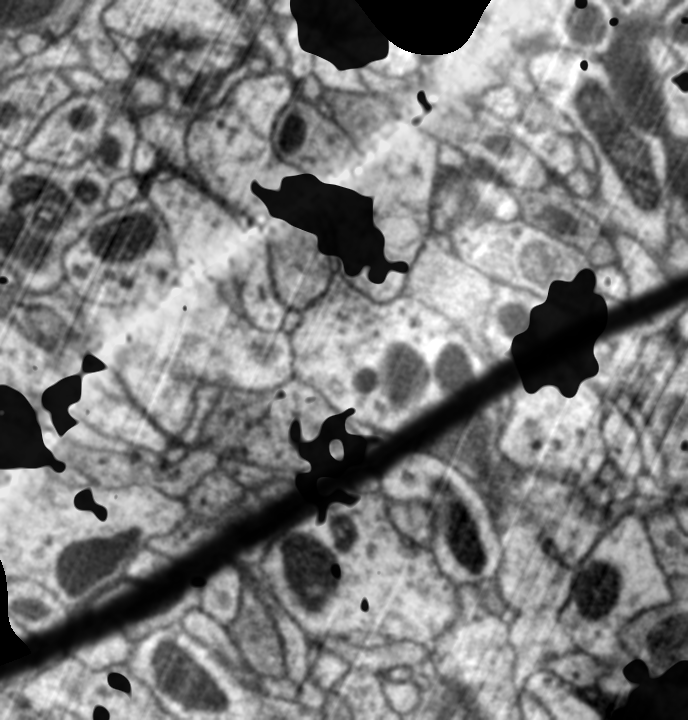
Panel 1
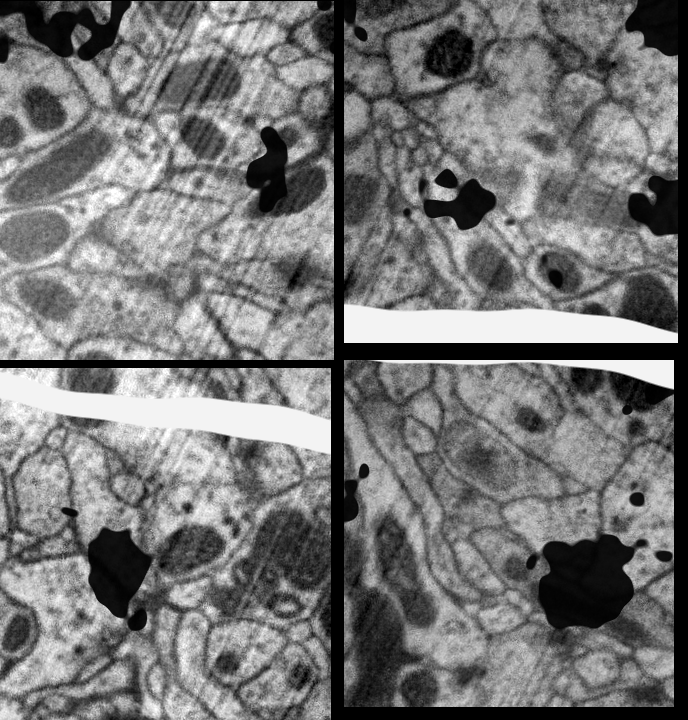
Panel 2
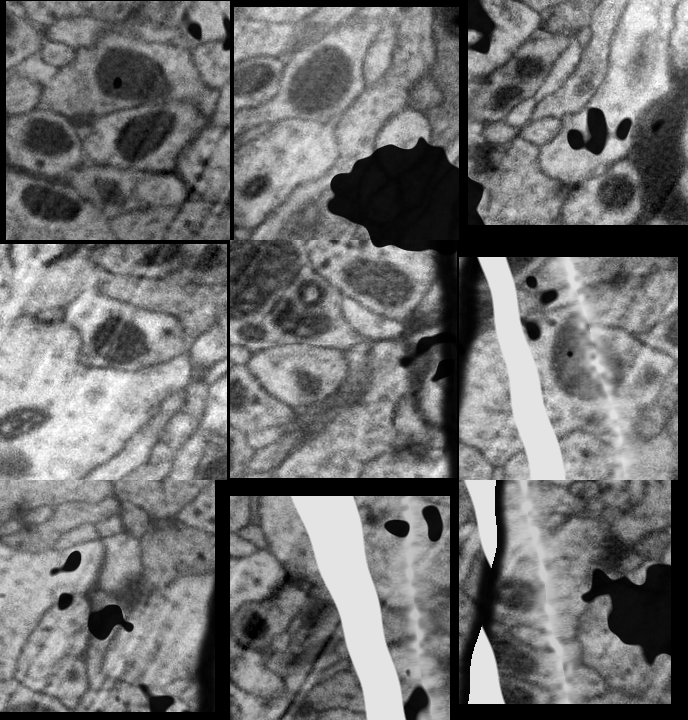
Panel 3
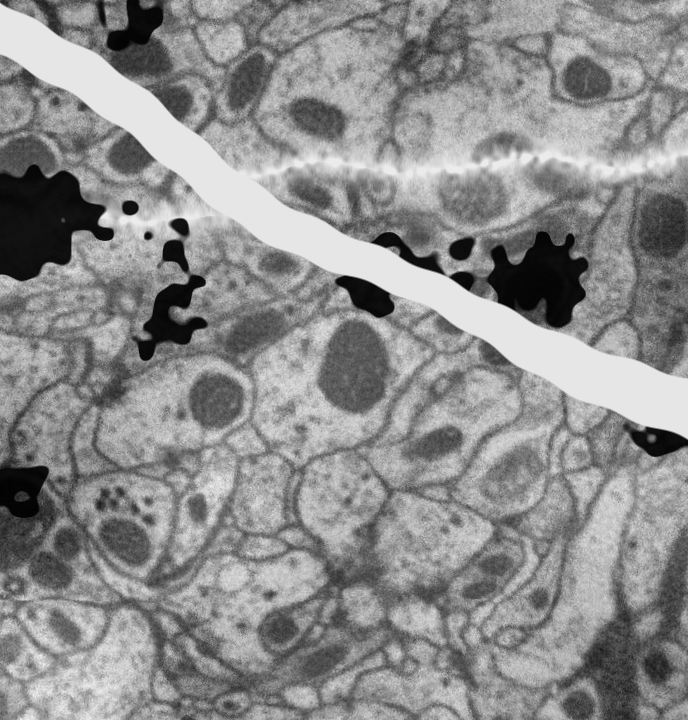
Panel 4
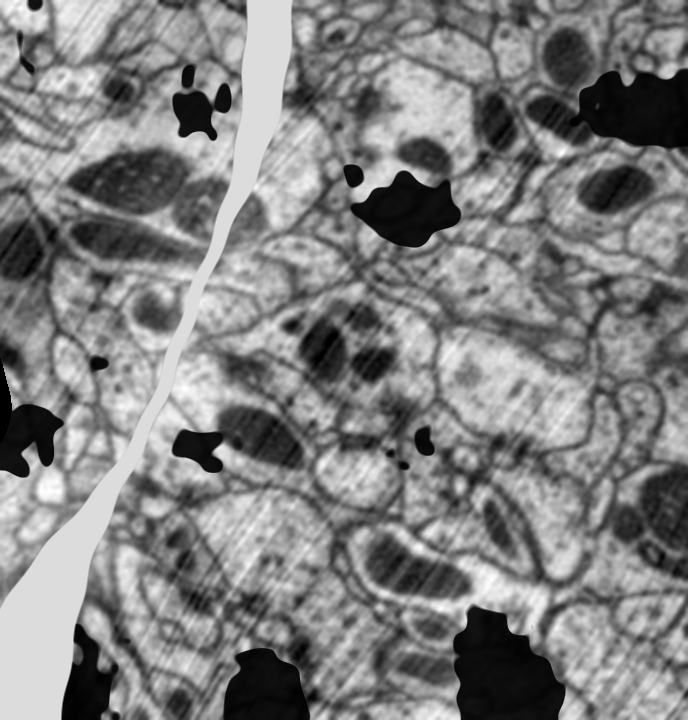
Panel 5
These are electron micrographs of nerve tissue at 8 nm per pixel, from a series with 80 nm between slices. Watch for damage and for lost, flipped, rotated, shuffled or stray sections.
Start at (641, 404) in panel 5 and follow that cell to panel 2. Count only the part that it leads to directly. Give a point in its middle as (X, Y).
(275, 468)

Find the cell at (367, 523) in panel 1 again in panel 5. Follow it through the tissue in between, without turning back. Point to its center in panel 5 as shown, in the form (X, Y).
(420, 125)

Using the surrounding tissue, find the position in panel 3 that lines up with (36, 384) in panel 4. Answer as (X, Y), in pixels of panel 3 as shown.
(43, 598)

